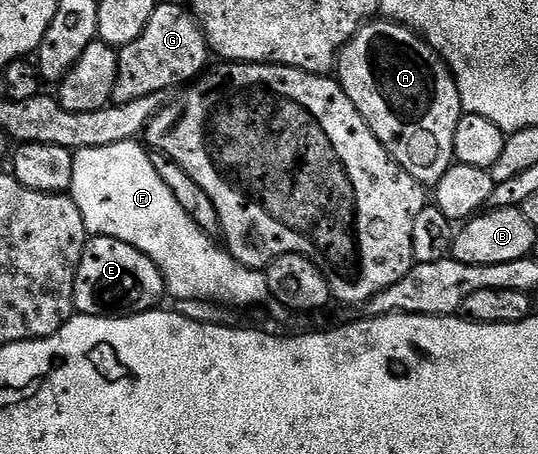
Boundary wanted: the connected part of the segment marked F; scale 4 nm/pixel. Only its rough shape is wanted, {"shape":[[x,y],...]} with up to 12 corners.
{"shape":[[138,139],[74,153],[88,237],[117,238],[175,300],[268,303],[185,214]]}

